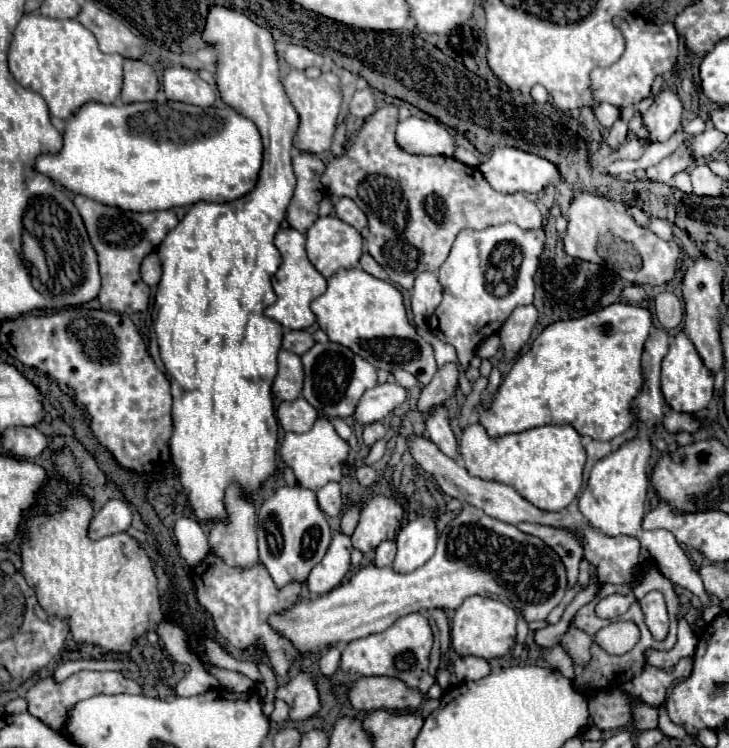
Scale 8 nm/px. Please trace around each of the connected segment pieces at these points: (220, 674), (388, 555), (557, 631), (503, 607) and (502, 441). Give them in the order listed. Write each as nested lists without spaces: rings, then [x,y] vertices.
[[[205,666],[217,680],[219,684],[229,690],[229,692],[249,692],[255,688],[255,682],[249,680],[247,676],[239,674],[239,672],[229,672],[229,670],[217,670],[217,668],[209,668]]]
[[[393,540],[381,542],[381,544],[377,546],[375,564],[377,564],[377,566],[391,566],[391,564],[393,564],[393,558],[395,558],[395,542],[393,542]]]
[[[557,622],[557,624],[549,624],[541,630],[535,632],[535,642],[541,646],[541,648],[553,648],[555,644],[559,644],[563,632],[567,632],[567,626],[569,622]]]
[[[471,596],[455,610],[455,616],[451,620],[451,648],[459,656],[473,654],[485,660],[501,658],[509,654],[515,644],[515,622],[517,614],[507,604],[485,596]]]
[[[473,424],[463,430],[459,452],[471,476],[509,484],[517,488],[525,500],[547,512],[559,512],[569,506],[583,484],[585,448],[579,432],[571,424],[539,426],[501,436],[497,442],[487,436],[481,424]]]

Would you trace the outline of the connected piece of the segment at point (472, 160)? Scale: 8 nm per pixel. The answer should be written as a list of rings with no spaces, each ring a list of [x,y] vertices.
[[[457,146],[457,152],[453,152],[453,158],[463,162],[465,166],[479,166],[479,158],[475,154],[471,154],[469,150],[465,150],[463,146]]]

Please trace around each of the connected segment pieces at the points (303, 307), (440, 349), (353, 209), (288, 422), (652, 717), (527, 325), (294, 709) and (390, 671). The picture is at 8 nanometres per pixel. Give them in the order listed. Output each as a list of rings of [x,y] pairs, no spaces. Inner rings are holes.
[[[281,228],[275,234],[275,246],[279,248],[283,256],[283,264],[279,266],[275,278],[273,278],[273,288],[277,294],[275,304],[265,308],[265,316],[279,322],[285,328],[291,330],[305,330],[315,324],[315,314],[311,312],[309,304],[321,296],[327,288],[327,280],[315,270],[315,266],[309,262],[307,252],[305,252],[305,236],[299,234],[295,228]]]
[[[417,328],[417,334],[419,334],[421,338],[425,338],[425,340],[433,346],[433,350],[435,350],[435,360],[437,360],[439,366],[443,366],[443,364],[447,364],[447,362],[457,362],[457,354],[455,354],[455,348],[453,348],[451,344],[445,344],[445,342],[437,340],[429,330],[423,330],[423,328]]]
[[[337,198],[335,200],[335,216],[343,222],[351,224],[357,230],[363,230],[367,226],[367,218],[361,212],[361,208],[351,198]]]
[[[299,396],[293,402],[279,404],[277,420],[285,432],[309,432],[317,420],[317,410],[303,396]]]
[[[639,702],[635,708],[633,720],[635,720],[635,728],[641,728],[641,730],[657,728],[657,708],[653,708],[645,702]]]
[[[533,304],[515,308],[513,314],[509,316],[509,320],[505,320],[499,336],[501,336],[501,344],[505,348],[505,360],[507,362],[517,358],[519,350],[529,340],[535,322],[537,322],[537,308]]]
[[[299,672],[287,686],[276,690],[275,696],[289,704],[289,718],[301,722],[319,712],[319,694],[309,674]]]
[[[407,614],[399,618],[393,626],[389,626],[381,634],[371,634],[367,638],[359,638],[347,644],[341,654],[339,668],[347,674],[361,674],[361,676],[391,676],[407,682],[409,688],[421,692],[423,696],[436,682],[435,678],[427,672],[429,668],[429,654],[433,646],[433,632],[429,620],[419,614]]]

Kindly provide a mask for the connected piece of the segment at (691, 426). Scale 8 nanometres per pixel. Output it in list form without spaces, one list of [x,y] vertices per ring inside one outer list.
[[[667,408],[667,414],[663,418],[663,426],[669,430],[669,432],[695,432],[699,428],[699,422],[693,420],[689,414],[679,414],[679,412],[673,412],[671,408]]]

